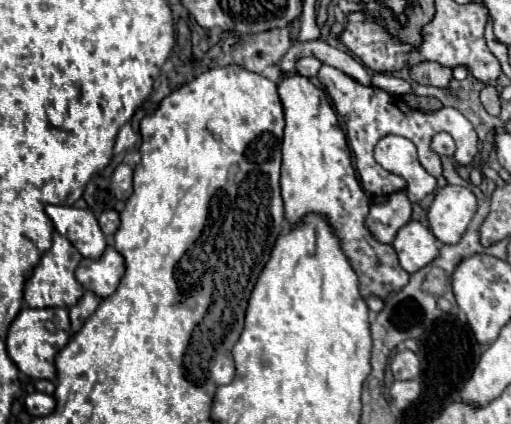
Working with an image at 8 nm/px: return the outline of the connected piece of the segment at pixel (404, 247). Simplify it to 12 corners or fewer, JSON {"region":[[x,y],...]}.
{"region":[[418,221],[392,243],[406,273],[438,257],[436,237]]}

